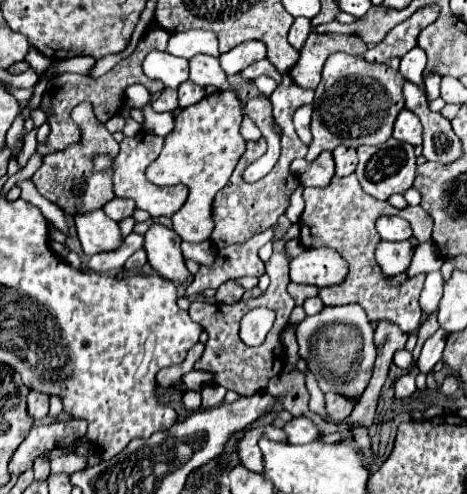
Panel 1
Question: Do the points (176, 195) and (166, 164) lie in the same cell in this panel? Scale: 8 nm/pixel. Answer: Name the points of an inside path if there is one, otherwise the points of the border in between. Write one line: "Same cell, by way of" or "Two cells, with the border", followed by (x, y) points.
Two cells, with the border (152, 182), (159, 186), (172, 186), (173, 184), (184, 184), (188, 186), (188, 198), (186, 199), (184, 206), (174, 215)

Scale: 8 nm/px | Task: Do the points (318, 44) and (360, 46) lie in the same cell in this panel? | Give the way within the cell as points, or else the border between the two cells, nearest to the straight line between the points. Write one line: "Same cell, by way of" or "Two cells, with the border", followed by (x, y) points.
Same cell, by way of (339, 44)

